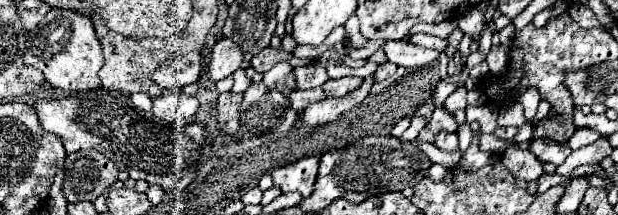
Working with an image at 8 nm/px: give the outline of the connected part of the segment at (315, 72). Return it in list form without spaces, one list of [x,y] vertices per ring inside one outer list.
[[[300,66],[294,68],[294,76],[296,76],[296,90],[310,90],[310,88],[318,88],[328,80],[328,74],[324,72],[322,66]]]

